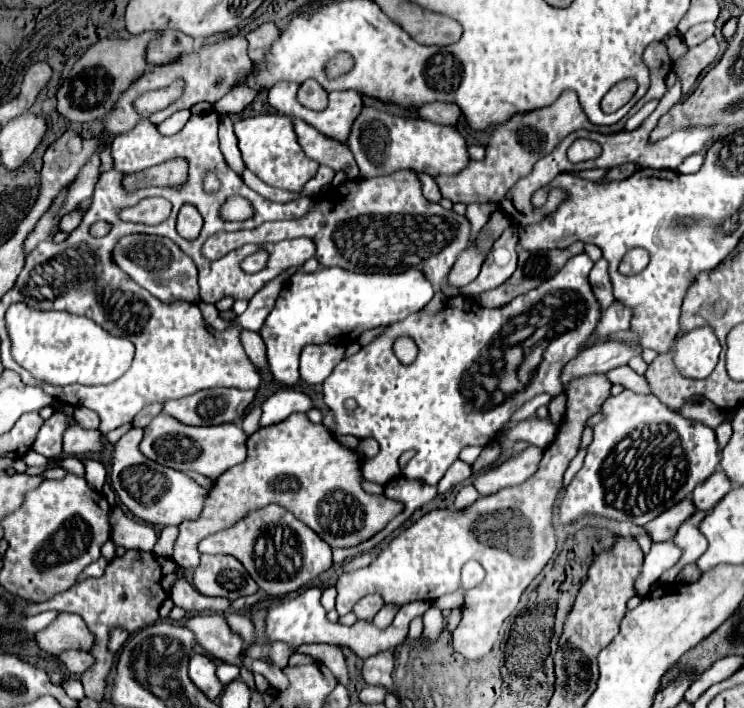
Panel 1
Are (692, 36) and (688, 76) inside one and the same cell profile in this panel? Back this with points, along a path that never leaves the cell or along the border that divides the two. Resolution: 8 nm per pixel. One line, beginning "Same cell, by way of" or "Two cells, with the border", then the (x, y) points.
Two cells, with the border (689, 46), (700, 45), (700, 43), (703, 43), (704, 41), (706, 41), (706, 39), (709, 39), (711, 36), (714, 35)

